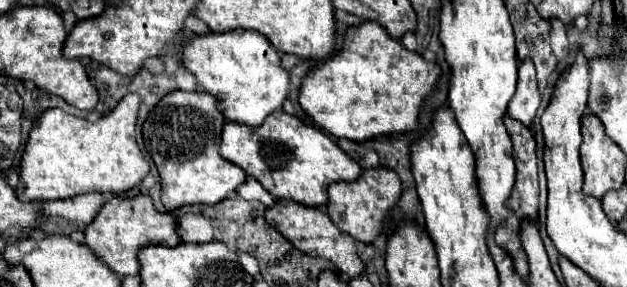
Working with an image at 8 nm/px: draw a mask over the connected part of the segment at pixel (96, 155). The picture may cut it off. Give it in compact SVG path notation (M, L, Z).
M126 94L118 106L96 122L64 114L60 108L46 110L34 124L22 160L16 196L26 202L58 200L88 192L122 194L144 180L150 164L134 140L138 96Z

